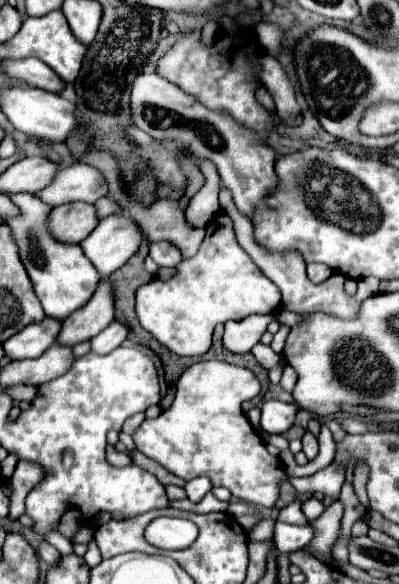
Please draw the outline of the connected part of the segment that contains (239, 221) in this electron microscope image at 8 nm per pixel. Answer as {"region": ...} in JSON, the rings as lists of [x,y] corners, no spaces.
{"region":[[[221,186],[219,192],[219,202],[225,214],[229,214],[229,218],[235,224],[235,234],[239,244],[243,246],[243,250],[253,258],[253,262],[261,268],[261,272],[265,276],[269,276],[271,282],[275,282],[281,290],[281,310],[289,310],[289,312],[297,312],[297,314],[313,314],[313,312],[325,312],[325,314],[332,314],[345,320],[345,318],[357,318],[359,306],[363,300],[367,300],[369,296],[373,296],[379,292],[380,280],[375,277],[362,278],[358,281],[357,292],[353,296],[343,294],[343,303],[341,295],[341,274],[332,274],[328,280],[321,284],[313,284],[309,282],[307,274],[305,274],[305,262],[297,252],[287,252],[287,254],[271,254],[269,250],[257,246],[257,242],[253,240],[253,224],[249,222],[249,218],[245,214],[241,214],[231,198],[231,192]]]}

